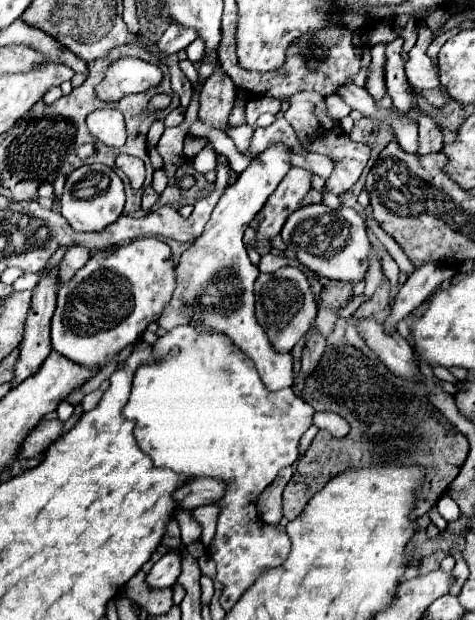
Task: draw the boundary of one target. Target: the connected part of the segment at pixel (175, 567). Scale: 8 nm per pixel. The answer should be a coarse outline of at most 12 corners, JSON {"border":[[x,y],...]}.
{"border":[[170,549],[154,563],[146,581],[172,587],[182,571],[182,551]]}

